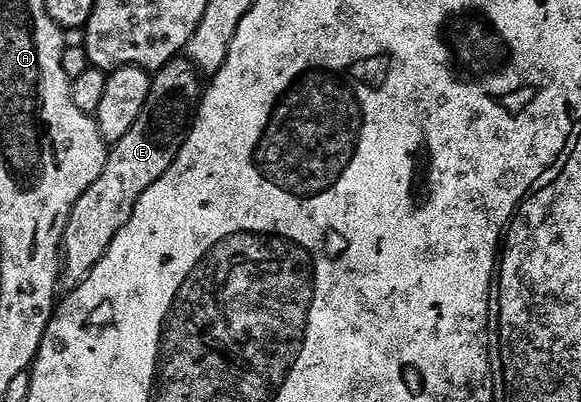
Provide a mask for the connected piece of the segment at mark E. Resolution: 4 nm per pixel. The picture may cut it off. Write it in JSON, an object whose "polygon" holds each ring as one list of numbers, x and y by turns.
{"polygon":[[185,57,166,63,151,78,148,101,140,117,136,117,136,125,132,125,132,129,128,129,128,133,109,148,104,173,84,189,84,197,76,201,68,217,60,256,60,283,63,288,73,289,84,282,104,253,108,253,108,245,112,245,116,233,128,225,128,217,132,217,136,201,140,201,140,197,144,197,144,193,148,193,164,173,168,173,172,161,176,161,184,141,190,136,190,126,194,124,194,116,204,94,201,81,194,64]]}

